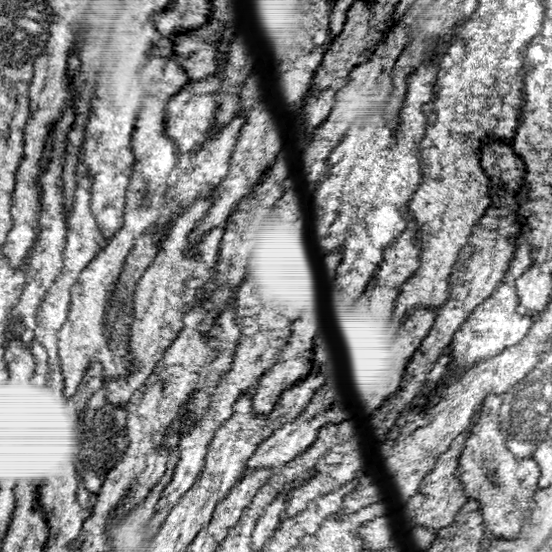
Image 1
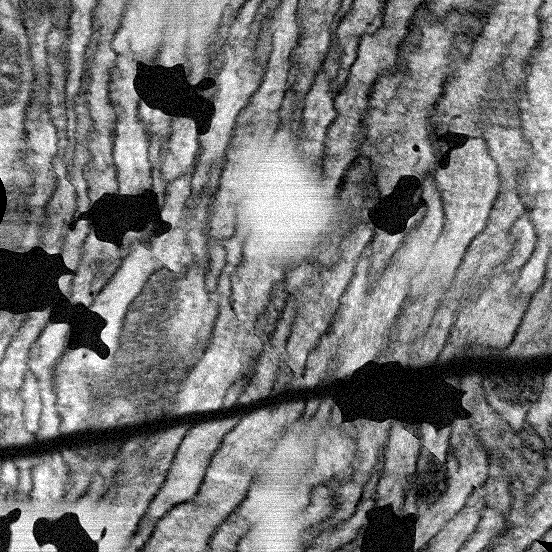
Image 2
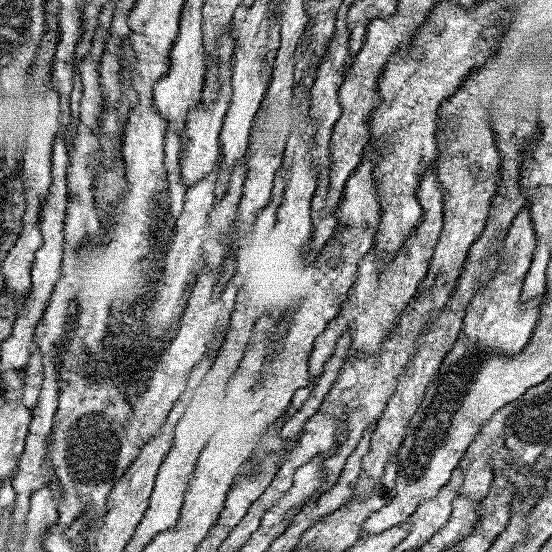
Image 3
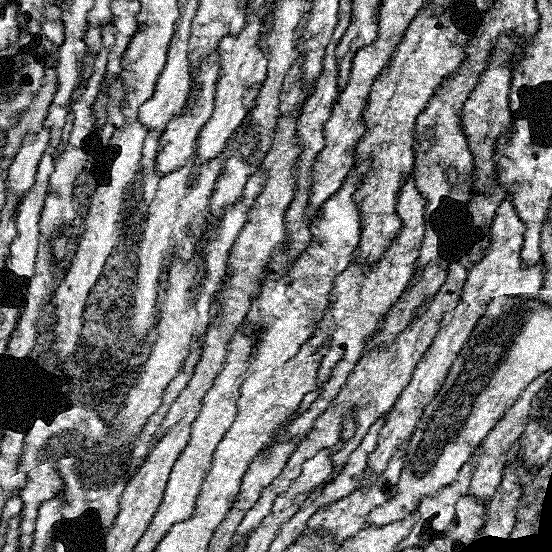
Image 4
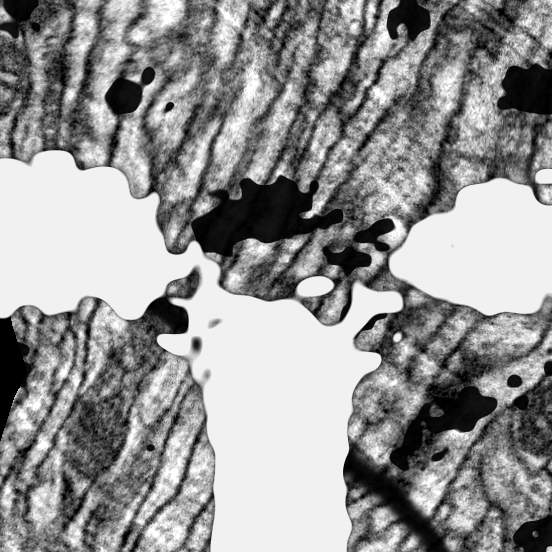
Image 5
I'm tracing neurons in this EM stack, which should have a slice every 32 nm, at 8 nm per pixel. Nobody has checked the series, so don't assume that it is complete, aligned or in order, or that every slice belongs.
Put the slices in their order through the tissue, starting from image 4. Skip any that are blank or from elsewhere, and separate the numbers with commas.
4, 3, 2, 5, 1

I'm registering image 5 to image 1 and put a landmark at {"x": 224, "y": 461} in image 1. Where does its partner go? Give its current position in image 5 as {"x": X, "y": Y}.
{"x": 206, "y": 464}

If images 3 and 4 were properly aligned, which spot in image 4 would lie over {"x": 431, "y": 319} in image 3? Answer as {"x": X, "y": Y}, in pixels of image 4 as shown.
{"x": 422, "y": 311}

